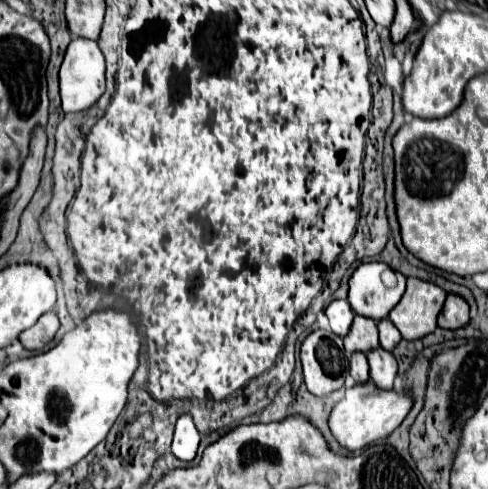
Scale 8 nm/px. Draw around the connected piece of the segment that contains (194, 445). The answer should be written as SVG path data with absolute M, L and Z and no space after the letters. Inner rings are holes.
M181 415L177 419L175 425L175 437L173 437L173 445L171 445L171 453L179 459L179 461L193 461L199 449L199 441L201 435L195 429L195 423L189 415Z

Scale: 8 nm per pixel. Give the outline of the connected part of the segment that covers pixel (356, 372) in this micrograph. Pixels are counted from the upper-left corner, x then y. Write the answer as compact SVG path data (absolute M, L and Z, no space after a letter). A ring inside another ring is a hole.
M353 353L349 373L355 379L355 383L367 383L369 381L369 363L367 363L367 357L363 353Z

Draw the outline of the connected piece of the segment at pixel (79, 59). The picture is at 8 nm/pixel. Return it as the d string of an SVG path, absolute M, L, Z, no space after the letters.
M75 37L65 53L61 71L61 101L63 101L63 111L65 113L77 113L83 109L89 109L105 91L105 57L101 49L97 47L95 41L89 41L85 37Z

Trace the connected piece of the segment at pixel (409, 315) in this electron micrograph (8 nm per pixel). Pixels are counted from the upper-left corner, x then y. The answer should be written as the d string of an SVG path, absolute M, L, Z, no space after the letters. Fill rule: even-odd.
M407 279L407 291L399 305L389 313L389 321L399 329L405 341L417 341L437 329L437 317L445 305L447 293L419 279Z

